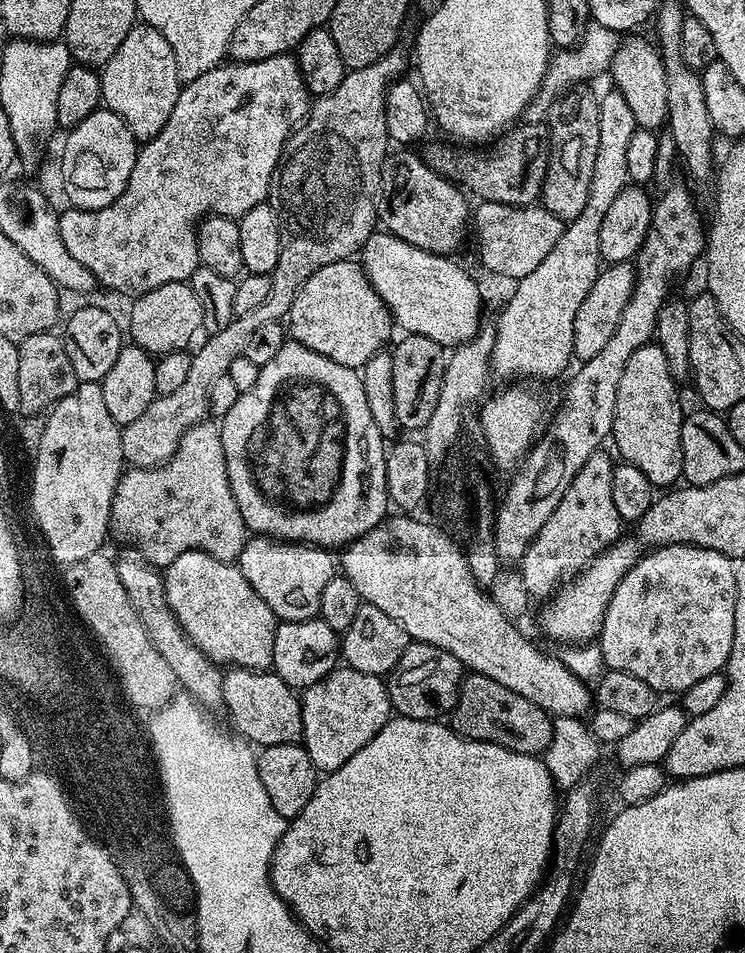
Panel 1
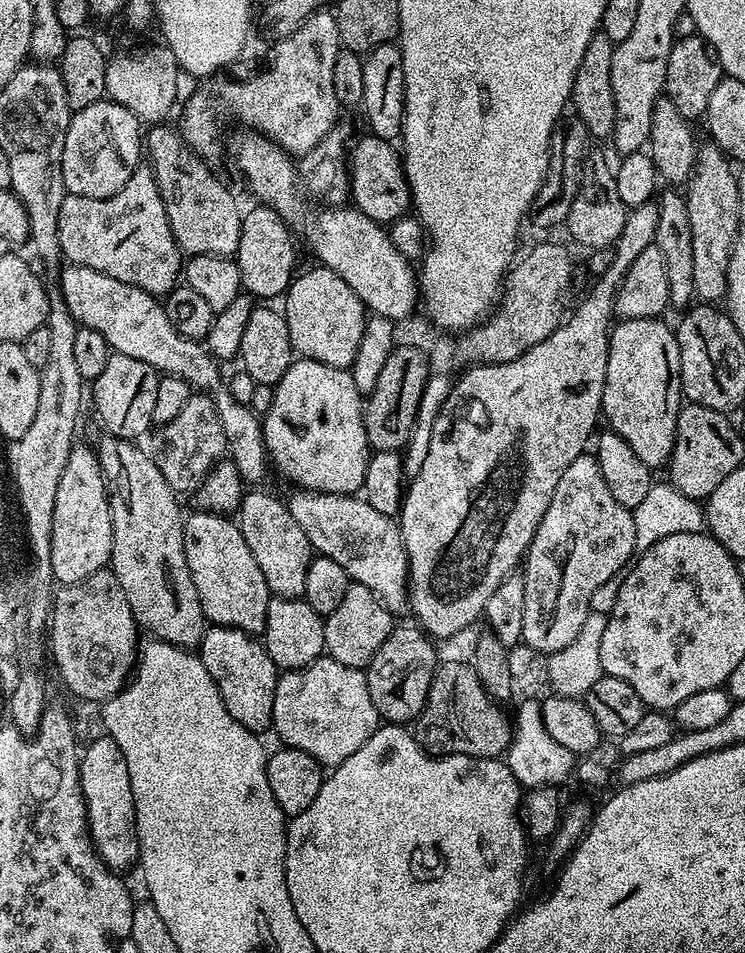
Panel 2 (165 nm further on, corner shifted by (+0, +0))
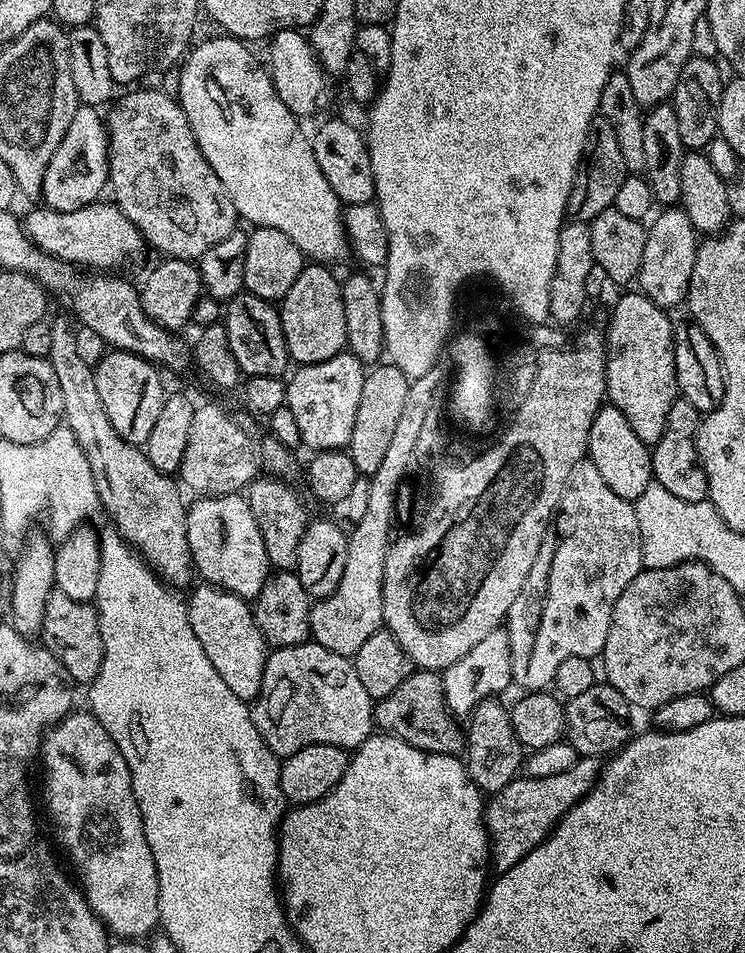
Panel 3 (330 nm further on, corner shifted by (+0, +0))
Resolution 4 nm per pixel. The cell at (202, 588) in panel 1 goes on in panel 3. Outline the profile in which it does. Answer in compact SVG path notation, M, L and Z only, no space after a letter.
M243 495L202 496L193 499L187 505L186 538L192 555L192 567L195 575L205 584L213 584L238 598L249 602L255 601L256 595L270 575L270 565L266 558L266 545L262 543L262 534L258 530L258 522L254 522L254 514L250 514L250 506Z

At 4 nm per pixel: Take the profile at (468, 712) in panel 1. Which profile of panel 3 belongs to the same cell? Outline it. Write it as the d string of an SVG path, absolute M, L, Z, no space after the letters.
M413 670L402 686L375 701L374 724L381 733L402 738L423 752L459 757L466 748L466 732L444 703L442 676L436 670Z

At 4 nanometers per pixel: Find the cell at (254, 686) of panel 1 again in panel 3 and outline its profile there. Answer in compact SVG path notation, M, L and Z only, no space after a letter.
M197 583L191 592L192 597L189 595L186 600L190 627L194 629L194 638L198 638L202 650L206 650L210 666L218 670L231 693L245 702L255 701L262 686L270 645L264 640L262 630L258 630L253 605L213 584Z

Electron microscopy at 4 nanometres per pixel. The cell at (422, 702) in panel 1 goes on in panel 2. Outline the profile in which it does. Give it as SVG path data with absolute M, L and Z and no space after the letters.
M393 627L390 638L386 638L382 646L378 646L378 654L374 654L366 669L370 700L374 702L380 717L392 726L407 725L420 715L420 711L426 706L430 682L438 663L437 645L419 627L411 627Z

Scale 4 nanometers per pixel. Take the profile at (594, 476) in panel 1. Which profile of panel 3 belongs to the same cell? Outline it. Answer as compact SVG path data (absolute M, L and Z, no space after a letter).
M587 458L580 460L570 470L568 484L564 487L560 507L554 517L556 549L545 542L530 565L526 582L518 590L518 598L510 605L508 616L503 622L510 638L510 666L513 681L525 680L532 690L544 690L553 683L555 671L566 658L575 655L589 659L599 656L606 646L606 634L610 630L610 618L614 614L614 602L622 598L622 590L634 582L644 568L642 542L638 534L638 518L633 501L618 498L610 486L598 474L598 466Z

